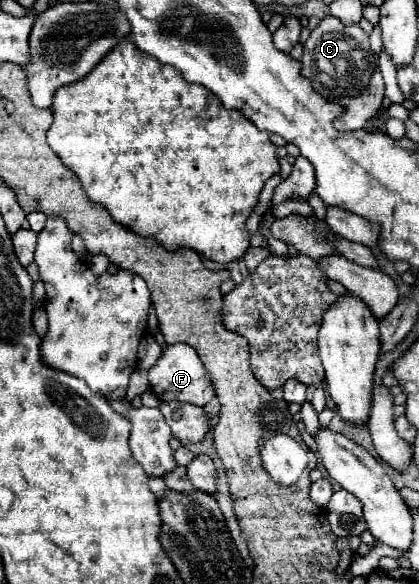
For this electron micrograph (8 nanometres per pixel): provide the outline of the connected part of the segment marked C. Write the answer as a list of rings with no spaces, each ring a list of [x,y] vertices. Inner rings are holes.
[[[327,16],[311,30],[309,40],[303,46],[303,76],[313,82],[313,88],[331,102],[345,106],[345,114],[335,120],[337,130],[359,130],[371,120],[383,102],[383,78],[379,72],[377,56],[369,46],[369,36],[359,24],[345,26],[339,18]],[[353,74],[353,76],[345,76]]]

